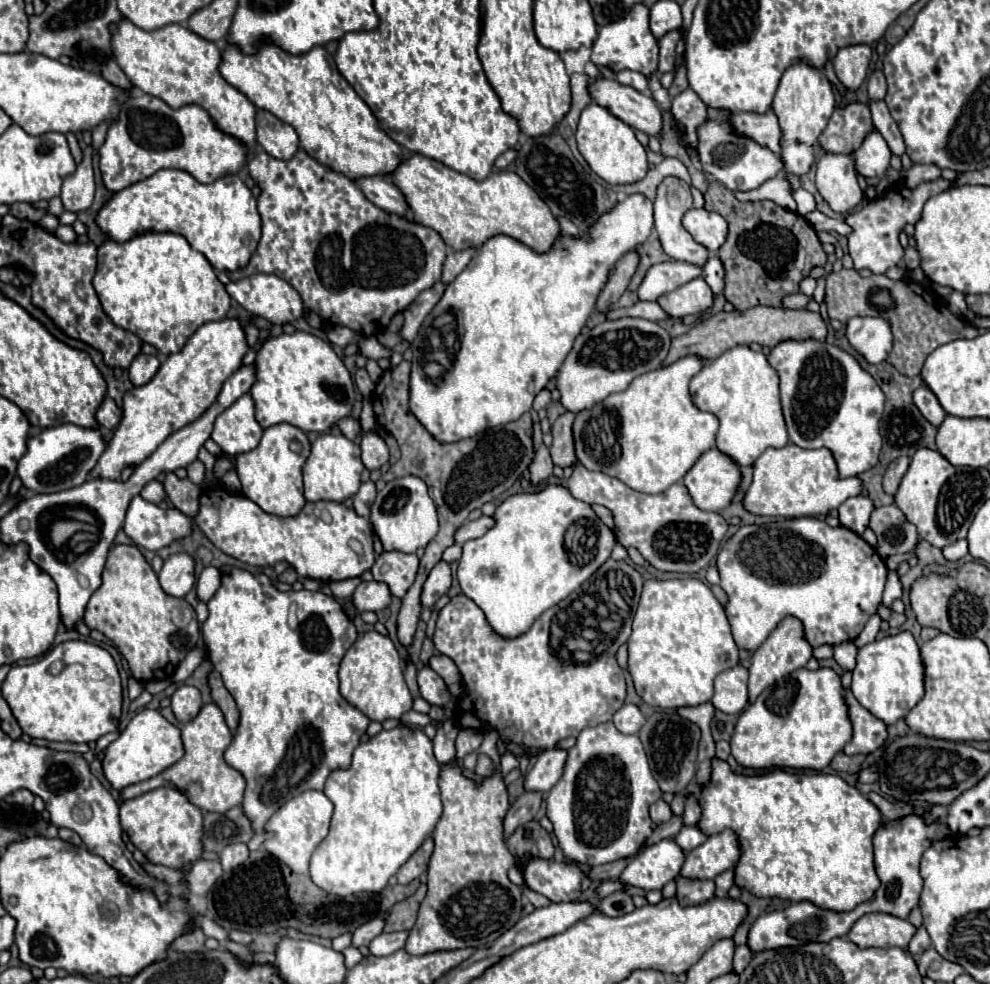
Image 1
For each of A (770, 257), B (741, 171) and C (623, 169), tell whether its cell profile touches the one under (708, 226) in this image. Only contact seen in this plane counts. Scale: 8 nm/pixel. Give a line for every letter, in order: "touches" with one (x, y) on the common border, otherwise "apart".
A: touches (726, 223)
B: apart
C: apart

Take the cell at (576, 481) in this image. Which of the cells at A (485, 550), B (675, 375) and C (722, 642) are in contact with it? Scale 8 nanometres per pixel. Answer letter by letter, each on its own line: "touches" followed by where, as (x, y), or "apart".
A: touches (576, 497)
B: touches (625, 483)
C: touches (684, 575)

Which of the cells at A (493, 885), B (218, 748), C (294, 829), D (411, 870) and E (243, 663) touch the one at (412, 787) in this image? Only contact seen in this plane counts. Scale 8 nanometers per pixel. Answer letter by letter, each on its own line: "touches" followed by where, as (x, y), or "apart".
A: touches (441, 800)
B: apart
C: touches (328, 830)
D: touches (412, 854)
E: touches (342, 769)

